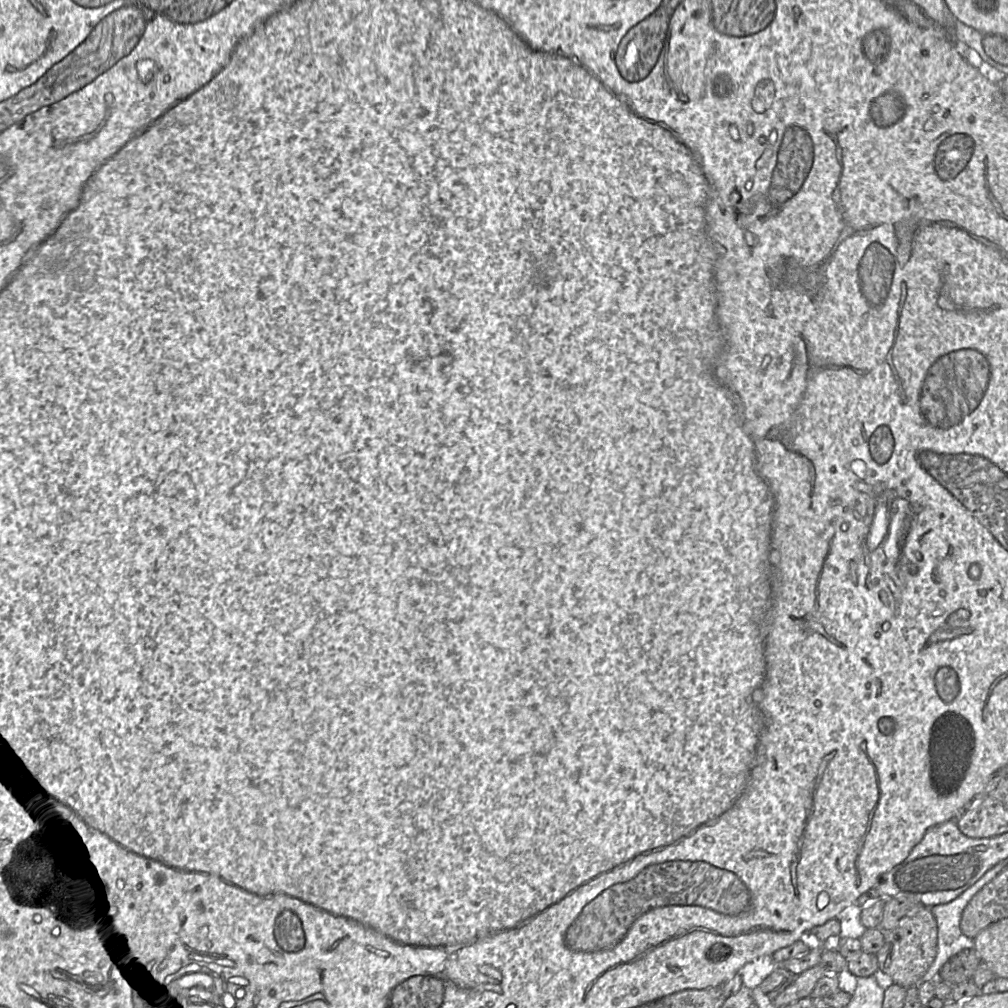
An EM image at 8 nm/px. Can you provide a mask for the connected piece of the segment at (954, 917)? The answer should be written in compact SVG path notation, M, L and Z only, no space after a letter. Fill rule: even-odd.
M1007 858L988 870L951 902L930 907L938 927L938 949L933 963L922 976L921 982L939 980L939 971L949 958L964 949L974 949L974 939L965 936L960 929L962 912L971 898L1006 867Z

